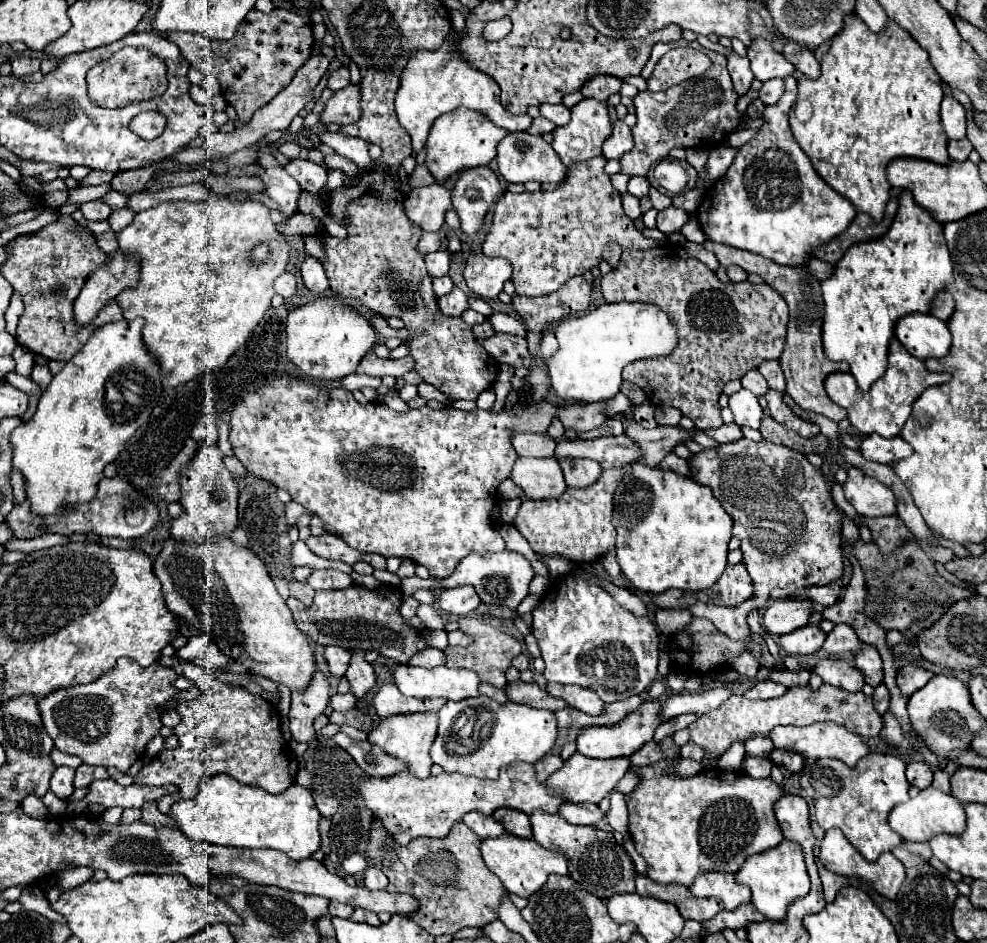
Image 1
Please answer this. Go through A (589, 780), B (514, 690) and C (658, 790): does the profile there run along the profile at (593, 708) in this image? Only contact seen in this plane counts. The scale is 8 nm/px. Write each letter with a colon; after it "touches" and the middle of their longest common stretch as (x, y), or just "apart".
A: apart
B: touches (557, 697)
C: apart

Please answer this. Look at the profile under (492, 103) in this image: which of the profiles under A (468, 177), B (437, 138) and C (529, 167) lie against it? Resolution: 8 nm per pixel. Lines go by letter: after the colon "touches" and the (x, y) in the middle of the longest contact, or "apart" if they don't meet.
A: apart
B: touches (469, 111)
C: touches (517, 131)

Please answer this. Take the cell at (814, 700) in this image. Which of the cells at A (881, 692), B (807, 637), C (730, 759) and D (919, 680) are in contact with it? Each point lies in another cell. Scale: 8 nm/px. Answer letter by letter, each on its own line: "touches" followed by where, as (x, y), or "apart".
A: touches (874, 707)
B: apart
C: touches (730, 745)
D: apart

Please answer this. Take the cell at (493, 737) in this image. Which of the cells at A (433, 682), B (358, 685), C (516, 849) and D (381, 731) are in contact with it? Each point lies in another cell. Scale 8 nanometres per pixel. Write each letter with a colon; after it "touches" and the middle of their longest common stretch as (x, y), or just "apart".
A: touches (462, 700)
B: apart
C: apart
D: touches (433, 740)

